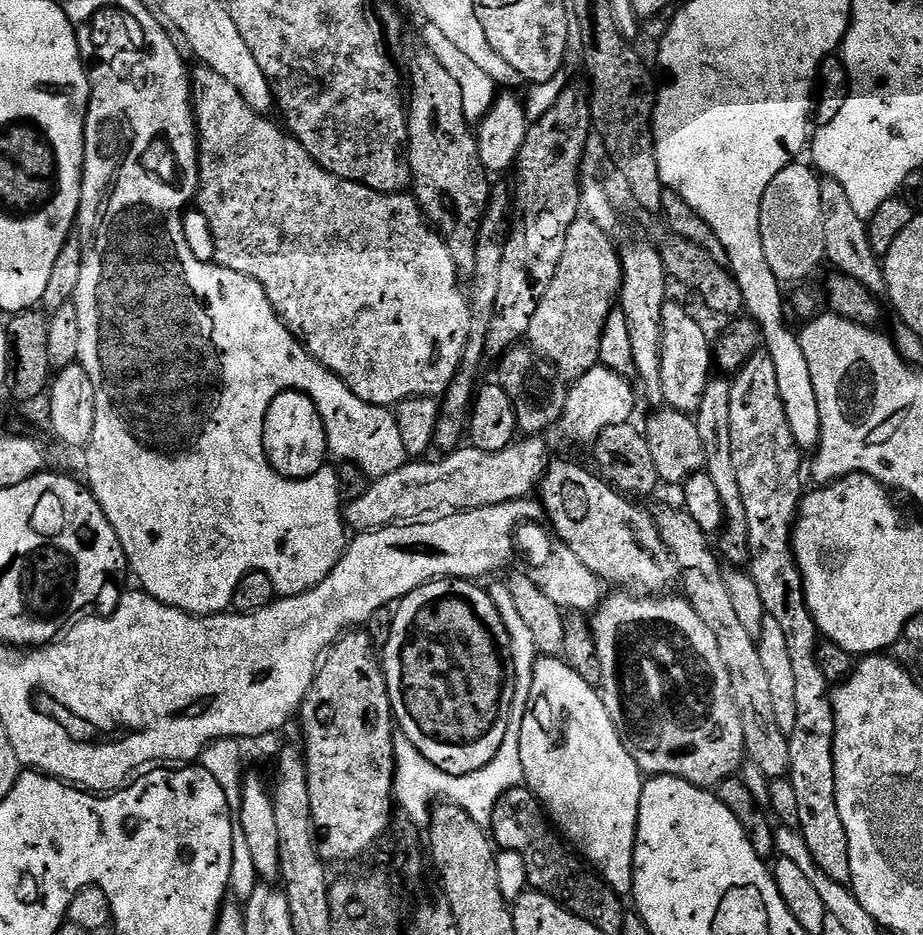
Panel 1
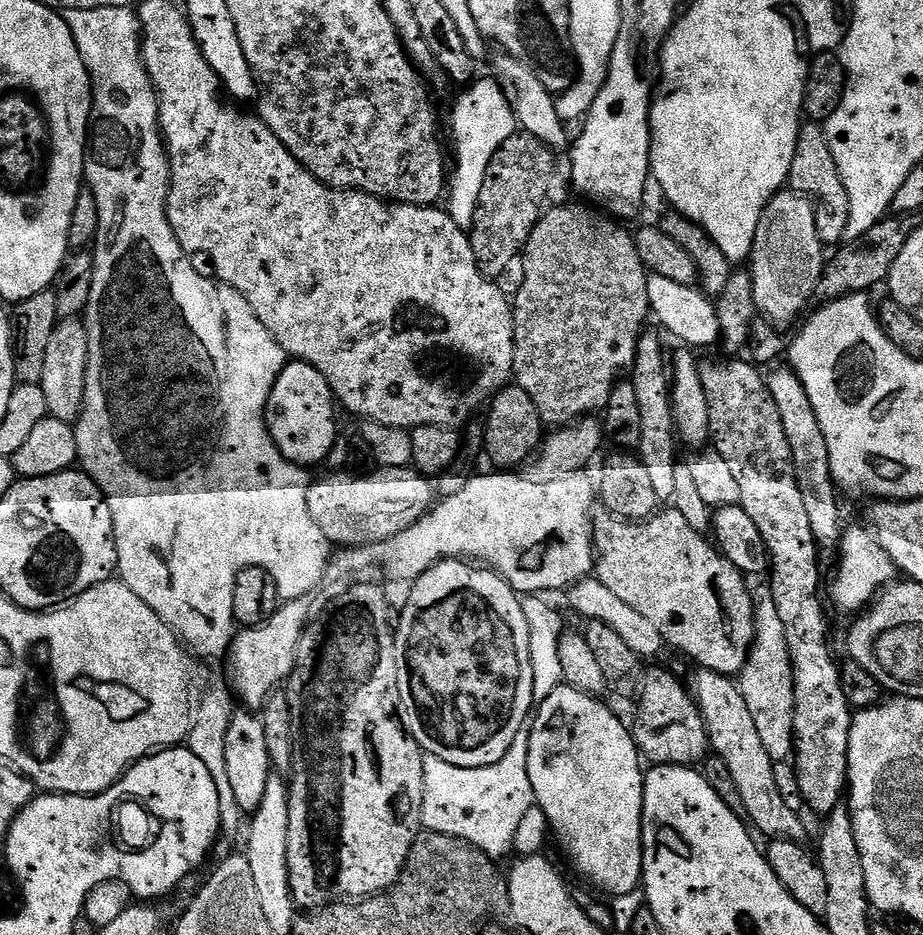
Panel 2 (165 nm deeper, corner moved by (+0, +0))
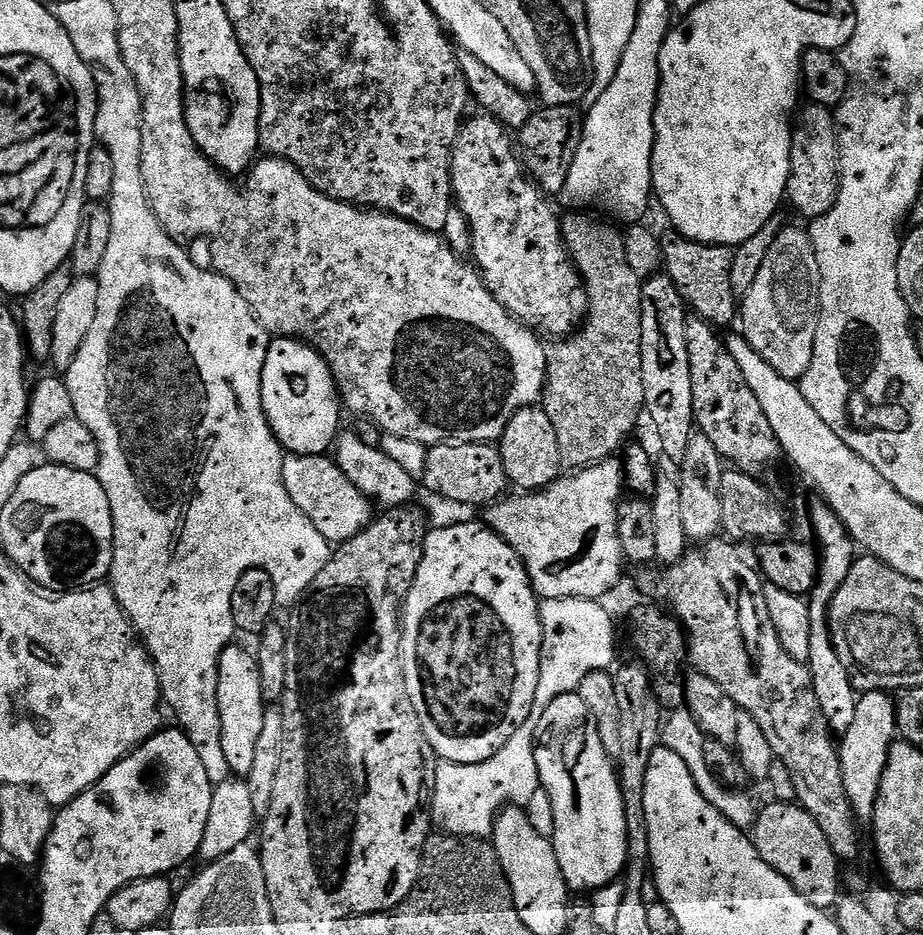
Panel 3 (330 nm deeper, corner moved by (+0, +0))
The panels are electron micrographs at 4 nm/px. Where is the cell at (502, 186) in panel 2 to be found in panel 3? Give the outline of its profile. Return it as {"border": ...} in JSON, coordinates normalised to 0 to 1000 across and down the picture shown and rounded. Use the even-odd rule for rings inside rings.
{"border":[[[621,112],[613,114],[589,113],[586,117],[582,117],[571,133],[562,140],[561,154],[566,159],[569,181],[577,194],[584,197],[587,205],[596,210],[605,210],[613,195],[618,178],[621,176],[622,169],[625,167],[625,158],[629,155],[633,142],[633,124]]]}

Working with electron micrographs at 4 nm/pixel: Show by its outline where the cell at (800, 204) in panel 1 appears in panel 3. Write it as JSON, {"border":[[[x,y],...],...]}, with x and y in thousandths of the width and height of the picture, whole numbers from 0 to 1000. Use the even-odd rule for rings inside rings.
{"border":[[[850,242],[839,255],[839,263],[834,263],[834,272],[830,272],[830,280],[826,280],[826,289],[821,289],[821,297],[817,306],[804,319],[800,329],[800,342],[804,351],[805,359],[847,400],[853,406],[867,407],[873,400],[873,396],[880,386],[882,379],[882,361],[888,343],[888,290],[886,289],[886,276],[882,272],[879,251],[867,244]]]}

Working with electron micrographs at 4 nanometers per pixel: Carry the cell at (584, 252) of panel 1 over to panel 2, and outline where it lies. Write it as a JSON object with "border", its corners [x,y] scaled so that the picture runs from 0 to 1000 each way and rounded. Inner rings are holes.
{"border":[[[628,218],[595,221],[579,242],[566,271],[568,301],[557,316],[555,335],[559,345],[557,406],[579,426],[590,455],[614,456],[646,443],[641,441],[653,442],[675,403],[672,401],[687,393],[691,368],[700,354],[698,345],[704,342],[704,292],[691,272],[686,249],[680,249],[675,239],[641,222]]]}

